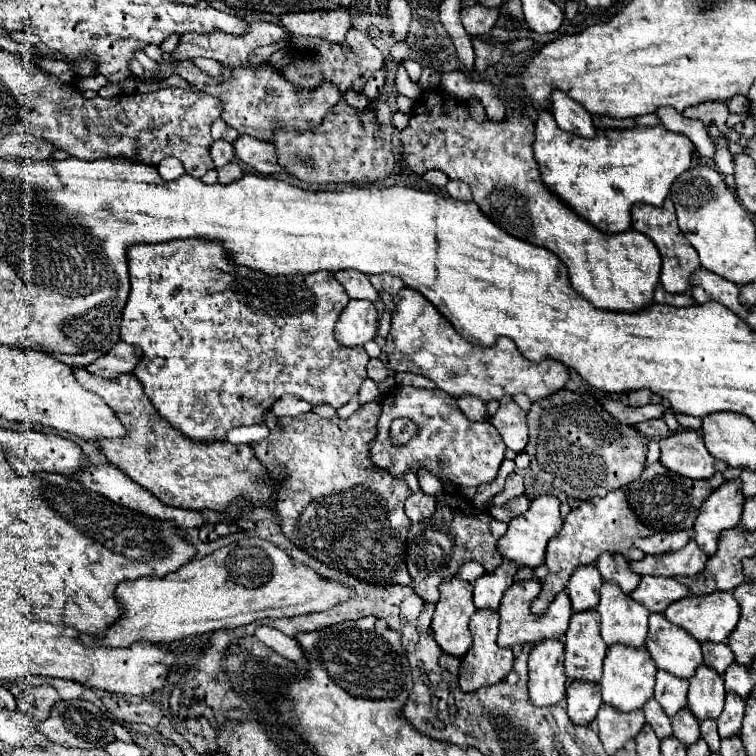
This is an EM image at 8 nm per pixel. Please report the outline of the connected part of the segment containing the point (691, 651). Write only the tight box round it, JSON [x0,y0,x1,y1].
[647,613,703,679]

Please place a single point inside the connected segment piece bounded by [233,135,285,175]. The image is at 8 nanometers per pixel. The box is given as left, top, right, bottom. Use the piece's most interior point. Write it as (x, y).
(260, 155)

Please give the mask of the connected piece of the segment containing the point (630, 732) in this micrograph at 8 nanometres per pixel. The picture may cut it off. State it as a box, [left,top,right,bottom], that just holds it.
[597,705,645,755]

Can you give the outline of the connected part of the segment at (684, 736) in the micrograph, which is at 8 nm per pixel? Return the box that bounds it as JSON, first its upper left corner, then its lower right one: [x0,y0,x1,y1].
[671,709,699,747]

